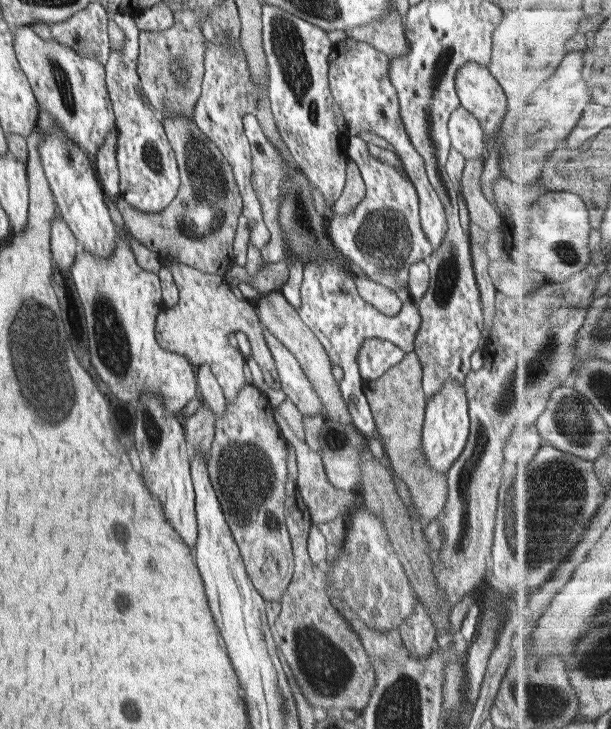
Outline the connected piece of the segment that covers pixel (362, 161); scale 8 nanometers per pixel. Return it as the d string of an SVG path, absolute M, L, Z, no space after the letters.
M349 136L346 144L347 154L351 158L358 171L361 172L365 183L365 198L354 208L352 214L342 218L334 218L329 222L329 238L338 253L346 261L354 263L366 276L386 287L392 289L409 288L409 267L414 263L428 260L432 254L430 241L422 230L419 216L419 198L415 186L408 178L408 175L398 171L396 167L376 159L369 152L367 142L359 136Z

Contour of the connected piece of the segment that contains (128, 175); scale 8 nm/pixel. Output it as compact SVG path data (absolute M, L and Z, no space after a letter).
M122 13L112 16L127 39L121 50L111 50L105 66L106 86L113 104L116 126L119 128L117 159L120 183L116 198L140 212L158 213L173 204L180 190L181 179L177 158L165 133L162 118L140 97L137 73L140 30L136 27L134 18L134 15Z

